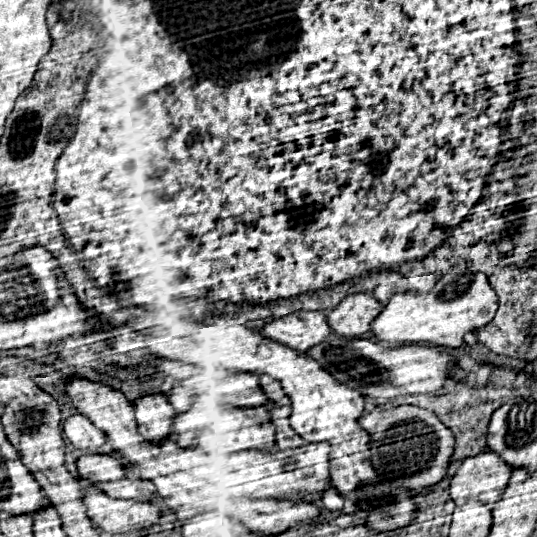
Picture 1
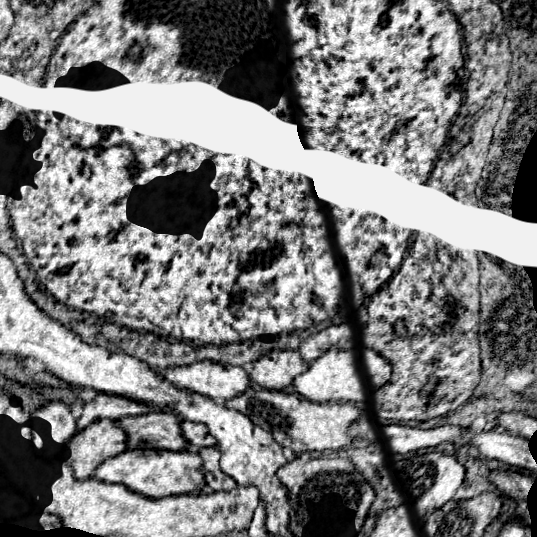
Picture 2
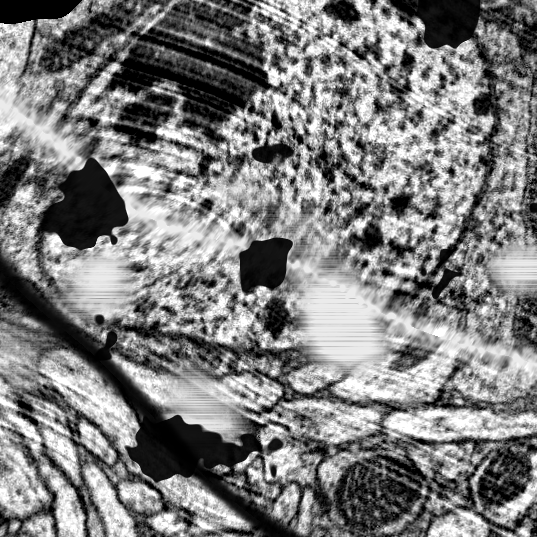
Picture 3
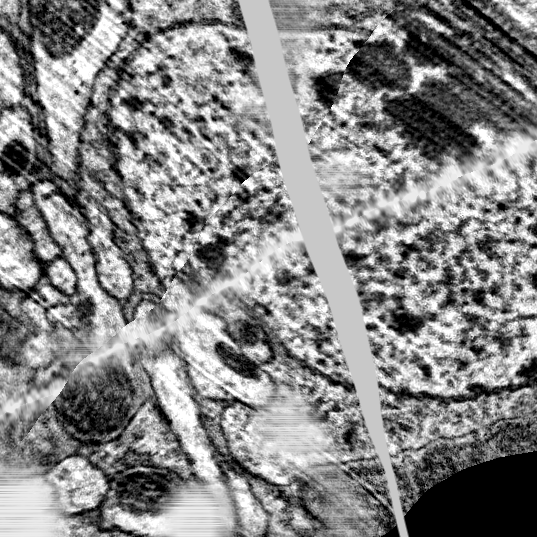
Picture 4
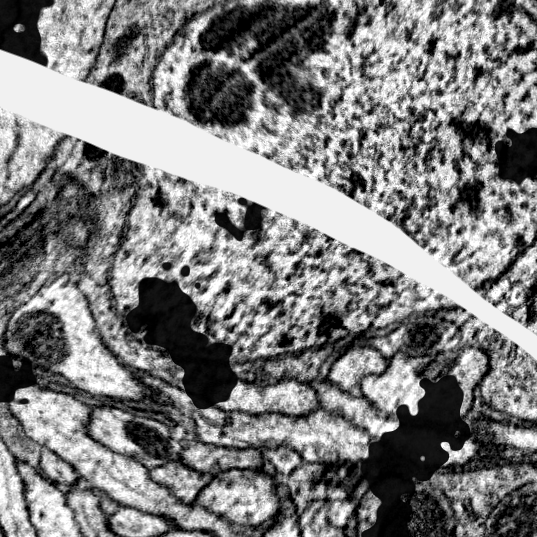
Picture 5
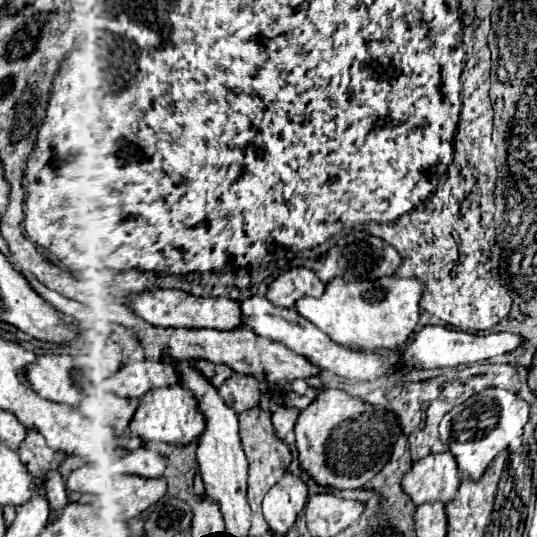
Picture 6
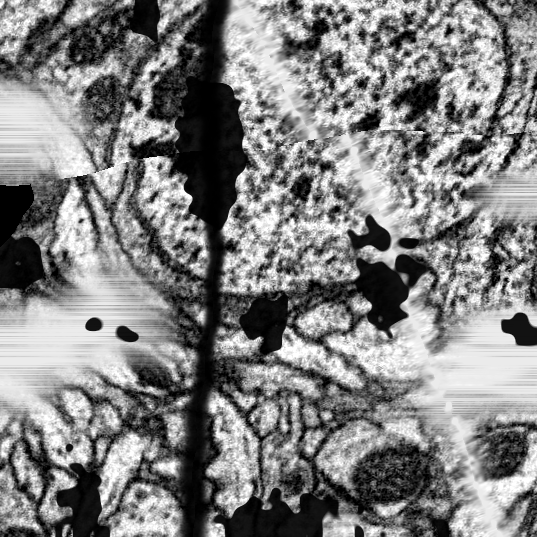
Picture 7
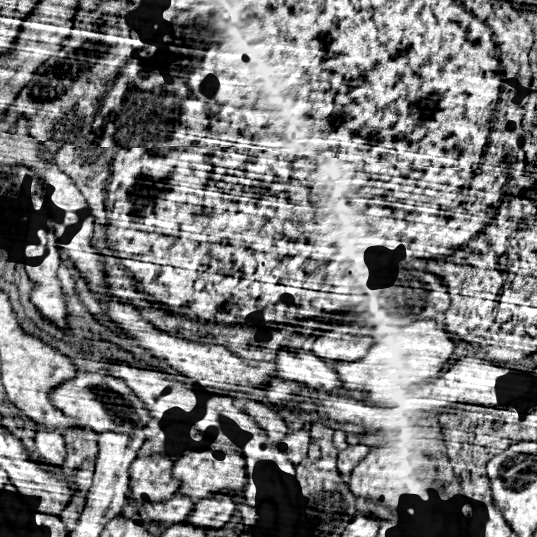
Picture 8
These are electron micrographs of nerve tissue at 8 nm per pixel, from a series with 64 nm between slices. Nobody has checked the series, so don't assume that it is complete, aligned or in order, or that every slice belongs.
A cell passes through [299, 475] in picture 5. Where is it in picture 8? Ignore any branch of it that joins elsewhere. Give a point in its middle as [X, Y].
[296, 446]

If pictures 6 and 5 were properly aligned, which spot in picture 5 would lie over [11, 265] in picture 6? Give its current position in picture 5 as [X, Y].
[83, 306]

